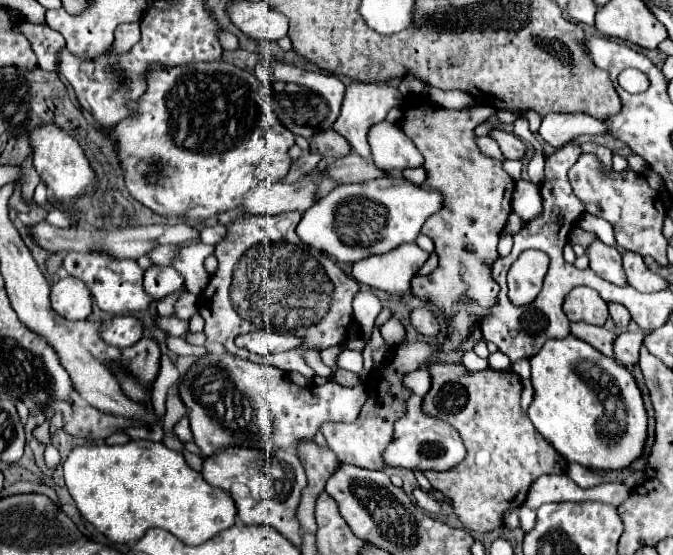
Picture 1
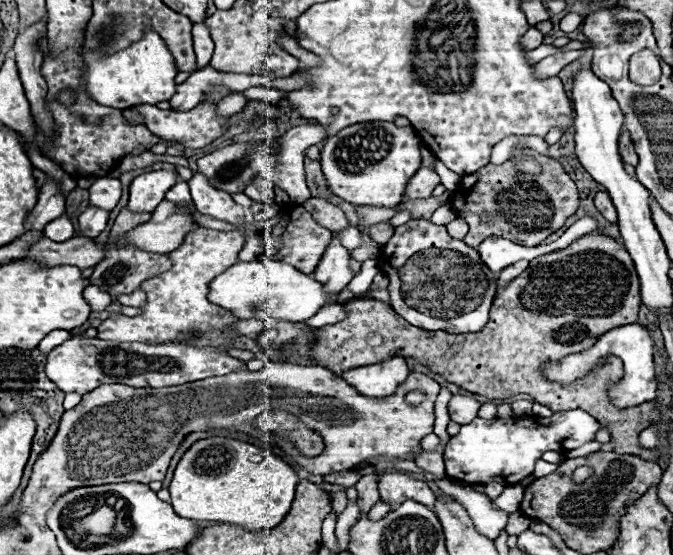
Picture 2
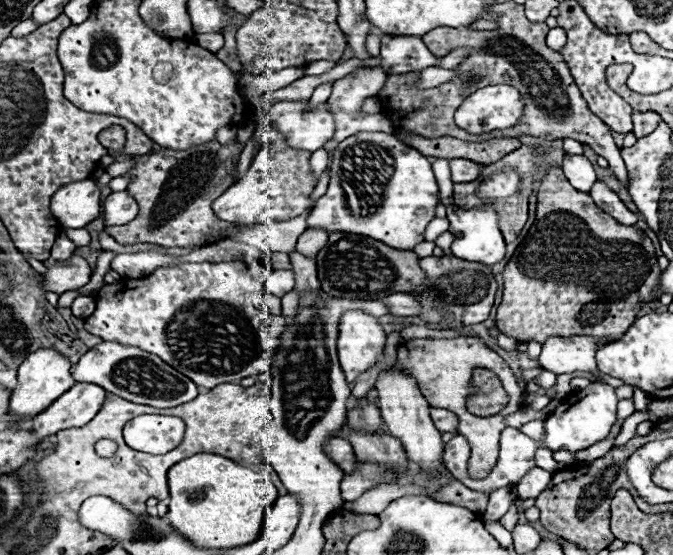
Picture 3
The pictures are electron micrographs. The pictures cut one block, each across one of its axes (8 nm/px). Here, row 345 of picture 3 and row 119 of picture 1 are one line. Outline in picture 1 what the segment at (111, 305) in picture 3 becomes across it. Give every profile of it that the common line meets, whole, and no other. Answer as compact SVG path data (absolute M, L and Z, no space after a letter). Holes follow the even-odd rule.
M194 62L192 66L152 66L146 72L146 92L142 94L142 98L134 100L134 102L126 102L126 108L130 112L128 118L124 118L124 122L104 128L104 134L110 142L114 142L116 152L118 152L118 160L120 166L124 170L124 180L126 180L126 188L132 194L132 198L136 198L140 204L144 204L146 208L150 208L152 212L160 214L160 216L182 216L182 218L190 218L190 220L206 220L214 214L222 214L226 210L238 208L242 204L242 198L248 190L252 190L258 182L262 180L270 180L270 182L280 182L288 172L290 172L290 156L288 156L288 148L294 144L294 134L290 134L290 130L286 130L286 126L282 126L282 122L278 122L278 118L272 114L270 106L258 96L258 78L254 78L252 72L242 70L234 64L228 62Z

